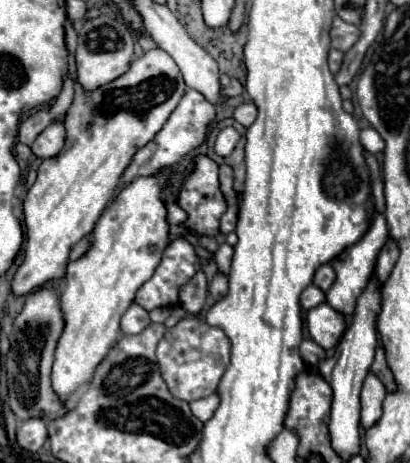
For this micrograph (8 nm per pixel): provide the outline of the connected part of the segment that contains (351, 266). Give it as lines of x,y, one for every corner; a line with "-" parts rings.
365,153
365,163
369,167
369,173
371,173
371,181
373,181
373,197
375,197
375,219
373,219
373,225
371,229
367,231
367,235
361,239
361,243
357,245
351,245
347,247
331,265
337,273
335,277
335,283
333,287
325,293
325,299
327,303
337,311
341,313
343,317
349,317
355,309
355,299
359,297
359,293
363,291
363,285
367,285
369,281
369,273
373,271
375,267
375,261
377,261
377,255
389,235
389,229
387,229
387,223
385,223
385,197
383,197
383,181
381,181
381,171
379,171
379,163
375,159
373,153

